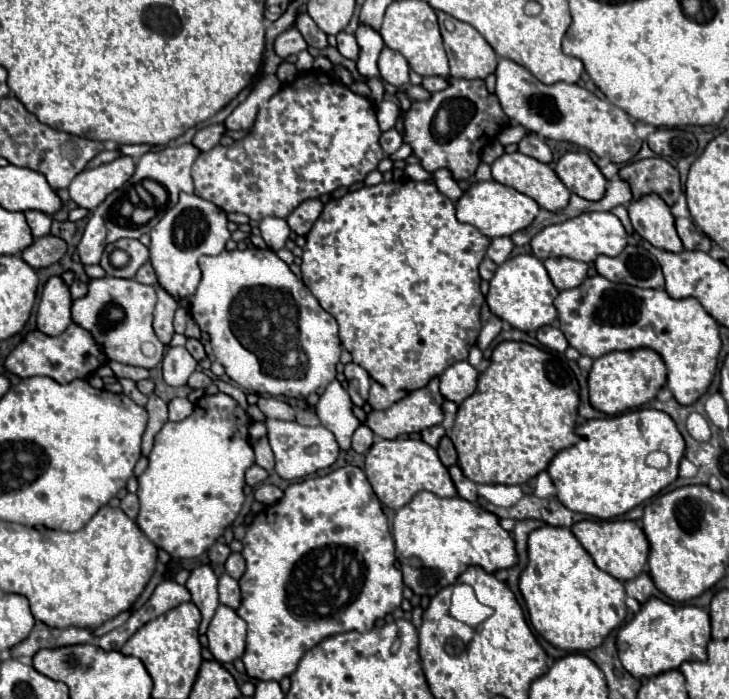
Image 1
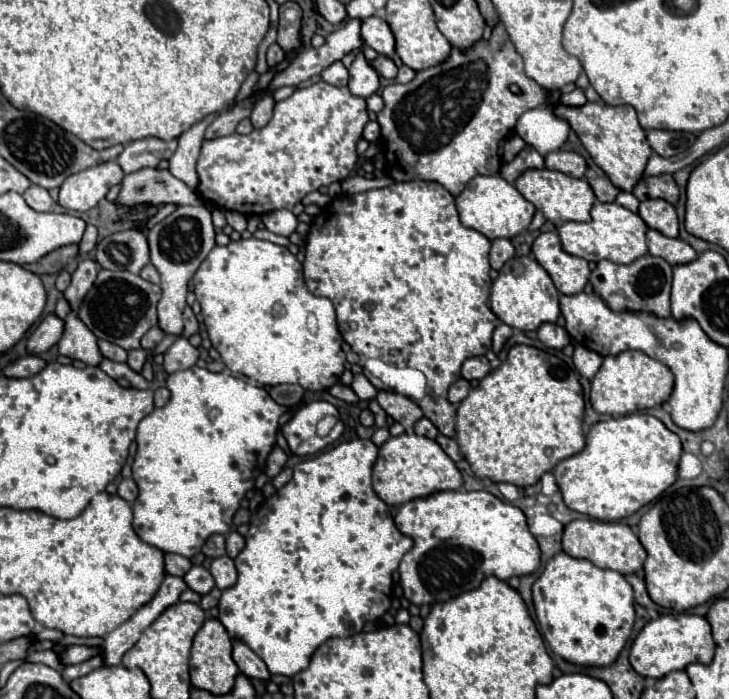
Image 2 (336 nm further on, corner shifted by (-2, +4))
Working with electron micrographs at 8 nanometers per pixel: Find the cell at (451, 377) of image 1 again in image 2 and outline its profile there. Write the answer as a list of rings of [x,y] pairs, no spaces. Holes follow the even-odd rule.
[[[476,356],[476,358],[468,358],[462,364],[462,376],[466,380],[480,380],[490,372],[490,364],[486,356]]]

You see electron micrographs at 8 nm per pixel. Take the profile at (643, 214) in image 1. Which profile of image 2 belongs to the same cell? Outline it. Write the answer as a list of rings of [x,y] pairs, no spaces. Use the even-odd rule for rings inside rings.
[[[648,230],[646,234],[646,244],[648,244],[648,252],[652,256],[664,258],[670,266],[678,266],[678,264],[688,264],[692,262],[698,254],[694,252],[694,248],[690,244],[686,244],[680,238],[668,238],[656,230]]]

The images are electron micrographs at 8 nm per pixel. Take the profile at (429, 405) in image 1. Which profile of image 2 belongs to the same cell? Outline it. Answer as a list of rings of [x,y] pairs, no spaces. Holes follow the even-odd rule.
[[[460,378],[460,380],[456,380],[456,382],[450,386],[450,390],[448,390],[448,400],[450,400],[454,406],[458,406],[468,392],[470,392],[470,382],[464,380],[464,378]]]

